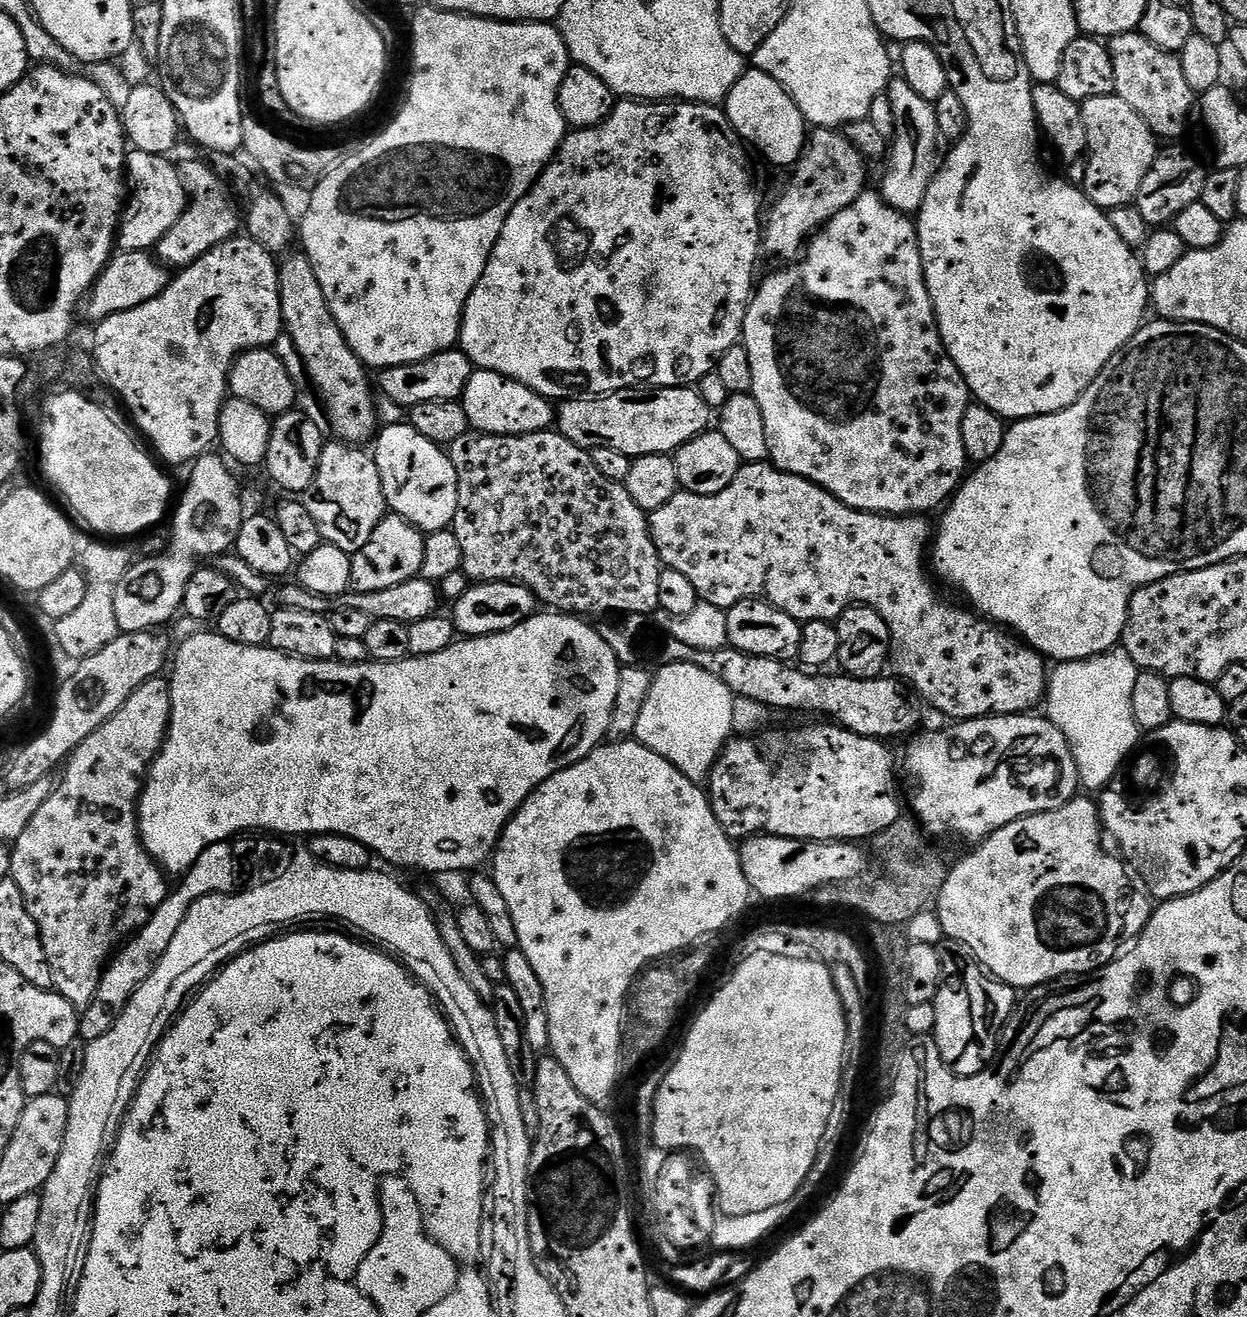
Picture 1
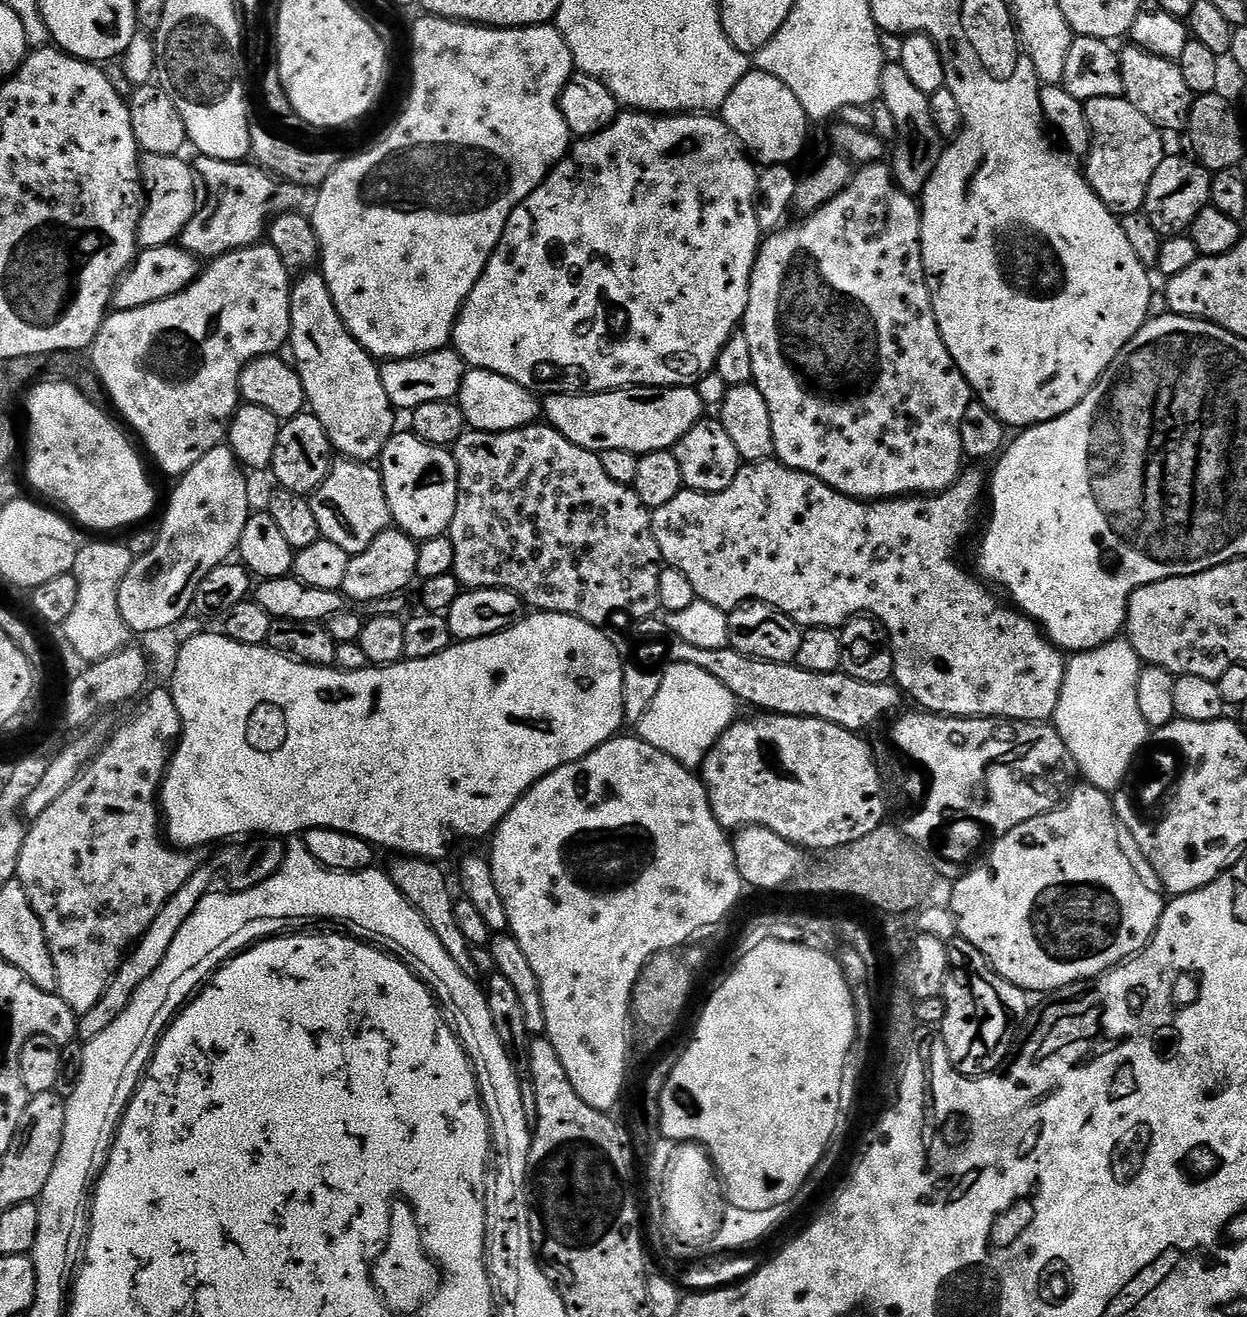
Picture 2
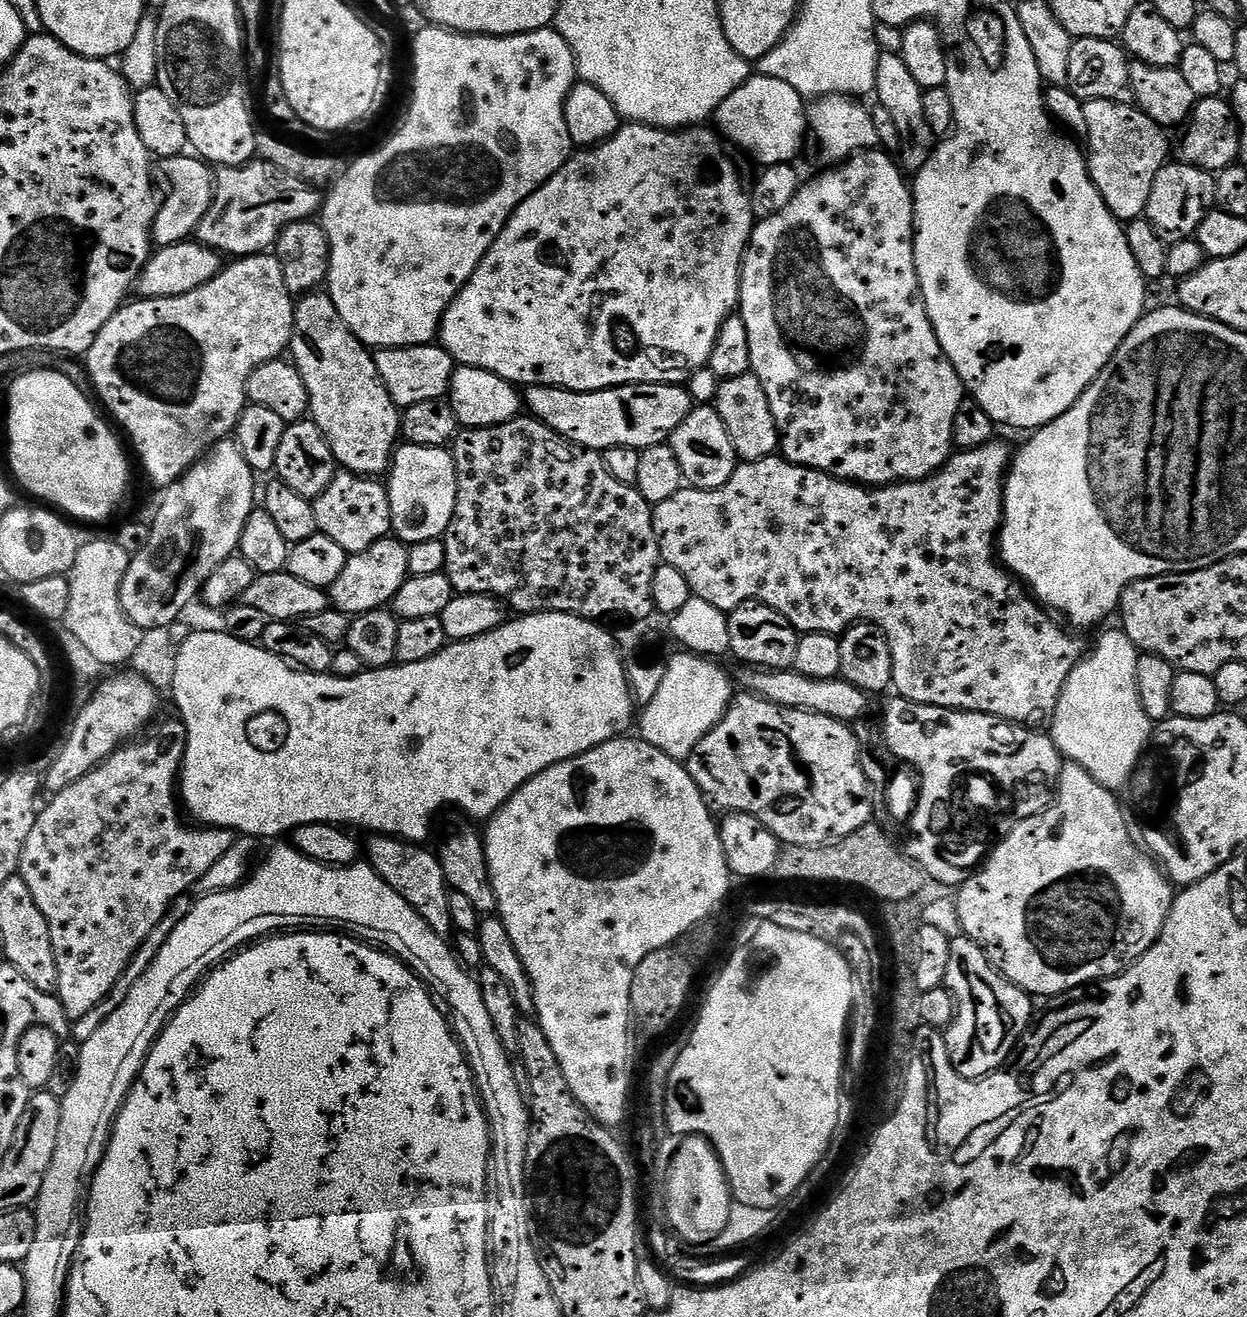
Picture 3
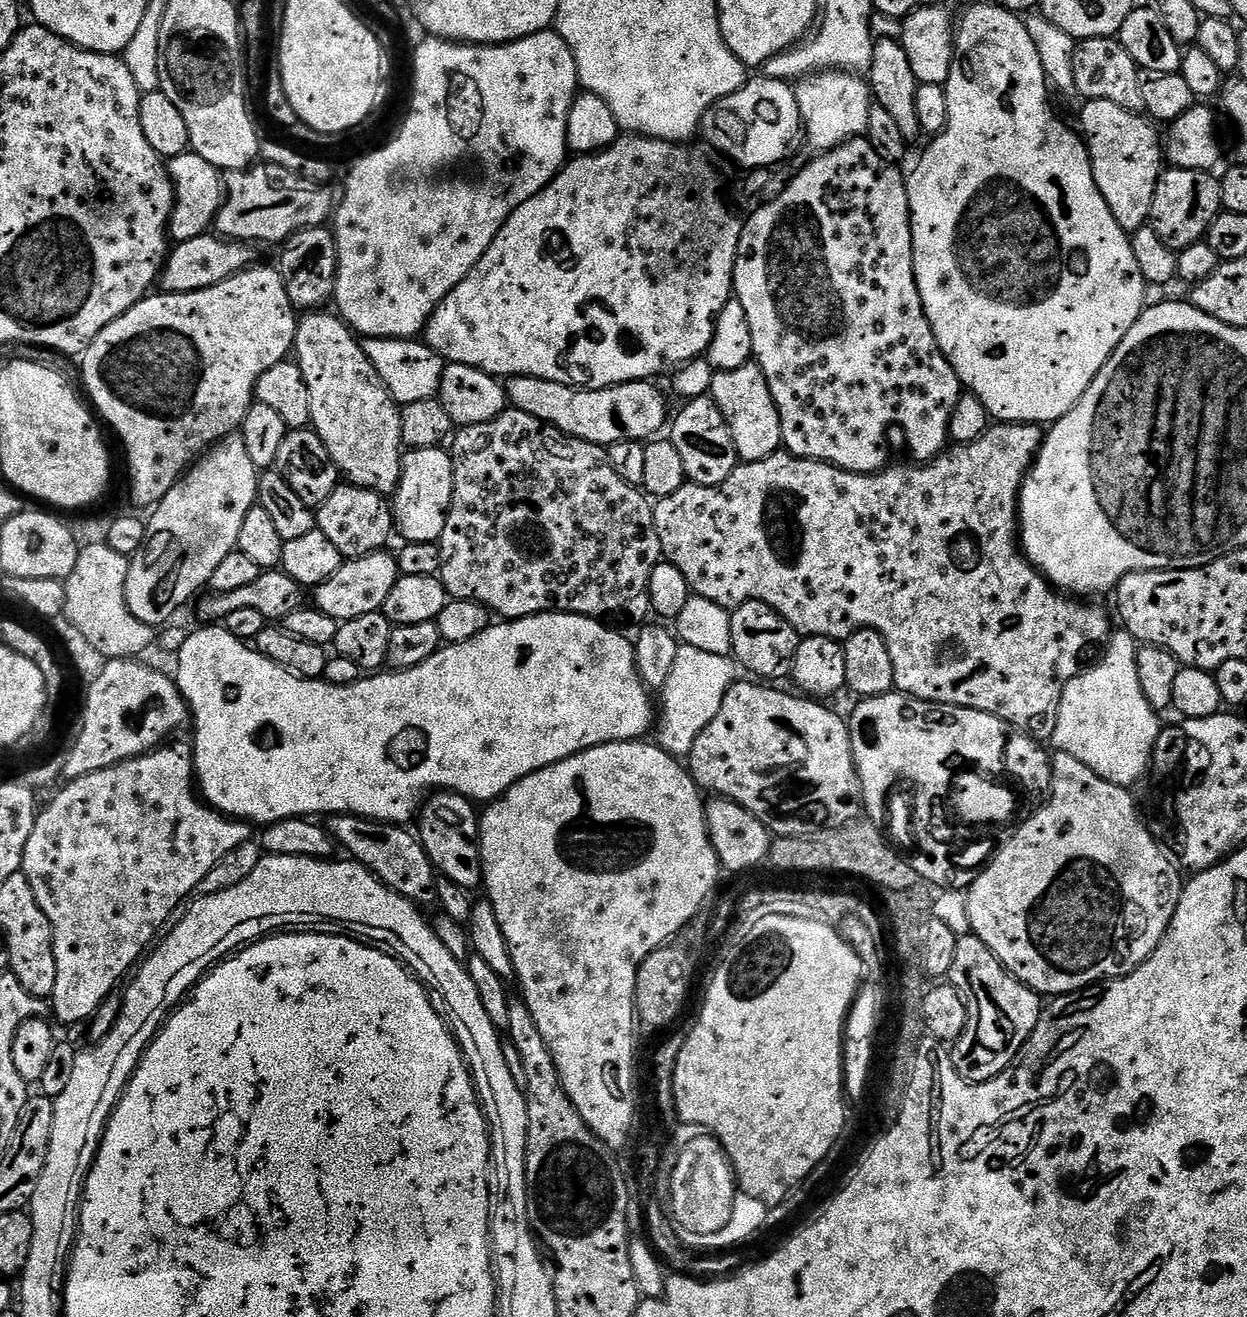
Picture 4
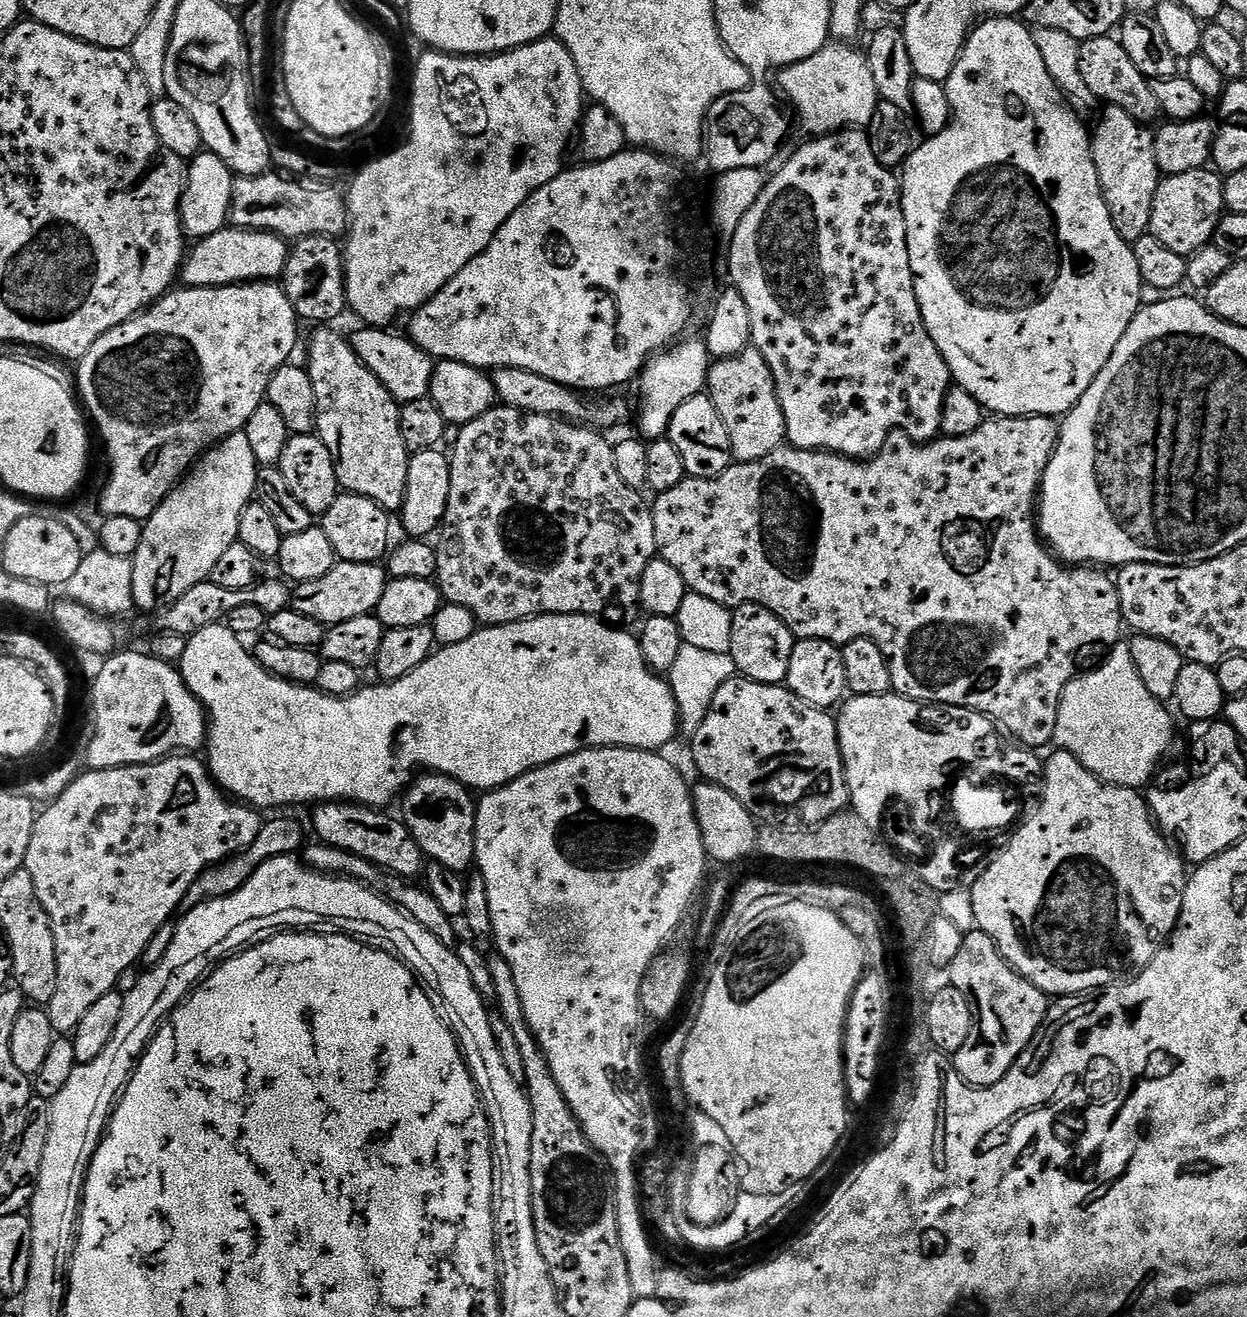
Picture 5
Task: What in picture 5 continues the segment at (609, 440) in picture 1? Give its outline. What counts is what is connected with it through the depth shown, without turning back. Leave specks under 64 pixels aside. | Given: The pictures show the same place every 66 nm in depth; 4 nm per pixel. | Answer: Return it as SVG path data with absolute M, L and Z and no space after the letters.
M498 368L491 373L491 377L497 401L506 408L517 408L530 414L558 416L562 420L571 420L597 430L616 428L619 424L624 424L628 420L628 404L626 401L604 400L608 398L588 399L579 391L562 386L558 382L550 382L550 378L542 378L542 374L530 374L530 370Z

